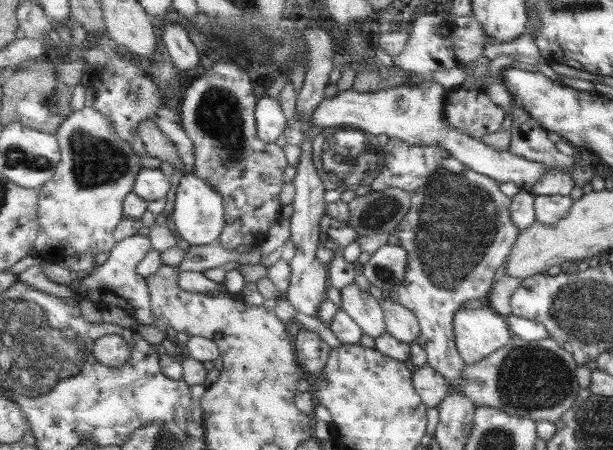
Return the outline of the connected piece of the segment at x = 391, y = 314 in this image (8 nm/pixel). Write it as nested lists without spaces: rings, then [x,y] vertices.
[[[389,297],[380,300],[385,333],[393,336],[395,340],[411,344],[419,339],[420,328],[415,316],[410,310],[403,308]]]

